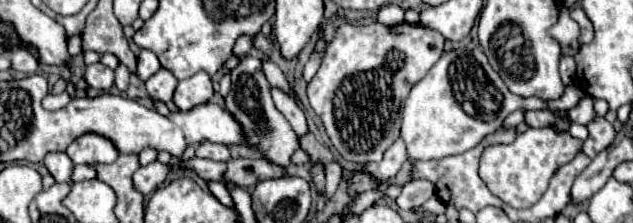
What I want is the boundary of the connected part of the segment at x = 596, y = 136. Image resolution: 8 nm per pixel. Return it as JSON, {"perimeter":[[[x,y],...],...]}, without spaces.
{"perimeter":[[[594,118],[592,122],[588,122],[586,128],[588,128],[590,136],[588,136],[588,140],[584,142],[582,152],[584,152],[586,156],[594,158],[598,152],[602,152],[604,148],[608,148],[608,146],[612,144],[616,132],[614,132],[612,124],[606,122],[604,118]]]}

